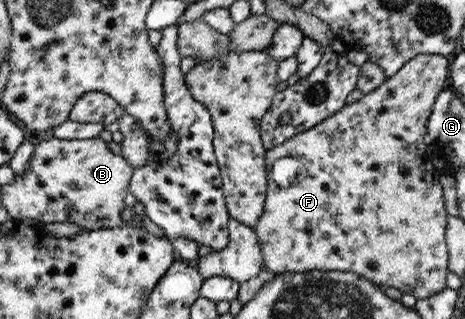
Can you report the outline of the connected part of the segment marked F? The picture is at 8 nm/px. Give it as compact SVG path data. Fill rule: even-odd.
M436 54L416 55L408 60L406 64L403 64L390 78L384 79L384 82L379 84L373 92L362 95L362 98L352 102L352 104L348 104L348 106L342 106L332 116L324 118L322 122L316 123L308 130L292 135L288 140L265 151L265 169L267 172L265 201L258 222L252 226L260 245L264 269L275 274L306 272L307 270L351 272L364 277L381 289L392 287L397 288L401 293L411 294L416 301L446 288L444 278L448 271L447 248L445 245L447 212L444 211L443 192L438 181L440 173L434 169L433 157L426 155L424 152L428 141L426 121L428 121L428 115L430 115L436 95L442 89L447 88L448 78L446 74L448 74L448 57ZM286 156L301 161L306 169L306 176L302 176L302 180L296 182L296 184L283 188L274 182L270 172L272 172L272 164L278 158L286 158Z

